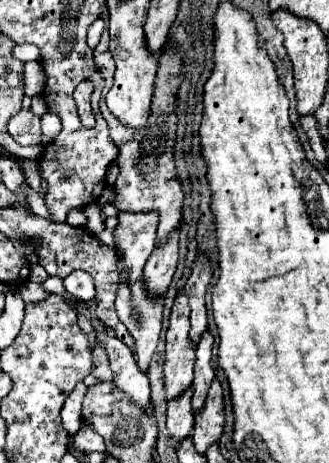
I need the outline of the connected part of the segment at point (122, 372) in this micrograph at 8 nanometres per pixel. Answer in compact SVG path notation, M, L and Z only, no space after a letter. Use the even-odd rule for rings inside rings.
M93 319L93 327L97 331L97 339L103 343L107 355L109 355L109 365L113 369L113 383L133 397L135 405L141 409L147 409L151 405L149 401L149 379L145 373L139 371L133 353L129 351L127 345L123 345L117 339L109 339L107 333L103 333L103 325Z

